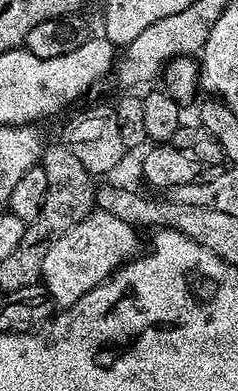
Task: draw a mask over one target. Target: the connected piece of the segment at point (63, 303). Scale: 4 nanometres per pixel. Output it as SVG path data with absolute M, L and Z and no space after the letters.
M99 209L89 211L88 215L70 230L59 232L49 243L46 257L42 257L40 270L42 285L48 290L53 304L60 309L74 305L87 291L112 278L125 261L131 260L137 254L135 233L137 234L133 224Z

